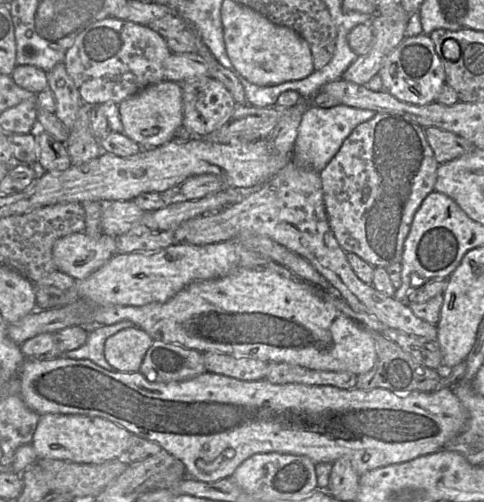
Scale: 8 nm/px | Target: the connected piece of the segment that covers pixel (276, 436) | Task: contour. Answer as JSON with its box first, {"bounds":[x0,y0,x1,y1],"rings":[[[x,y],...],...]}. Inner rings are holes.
{"bounds":[17,356,468,482],"rings":[[[64,356],[45,361],[25,359],[17,377],[21,398],[39,415],[84,415],[112,421],[132,434],[159,444],[185,464],[187,476],[203,482],[230,478],[247,458],[269,452],[303,455],[314,463],[333,463],[345,458],[360,477],[373,469],[444,449],[468,420],[452,388],[398,395],[382,388],[345,390],[326,385],[273,384],[265,379],[245,381],[209,372],[184,381],[161,383],[148,381],[139,371],[108,371],[89,359]]]}

